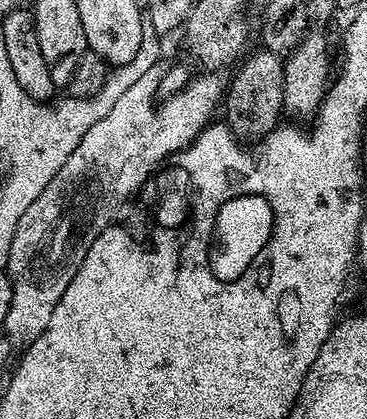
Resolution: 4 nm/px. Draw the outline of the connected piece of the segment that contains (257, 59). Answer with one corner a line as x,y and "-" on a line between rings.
263,49
247,55
243,56
242,62
235,68
237,71
232,83
230,79
227,84
222,100
222,119
237,139
259,141
281,122
280,115
284,111
284,59
273,51

